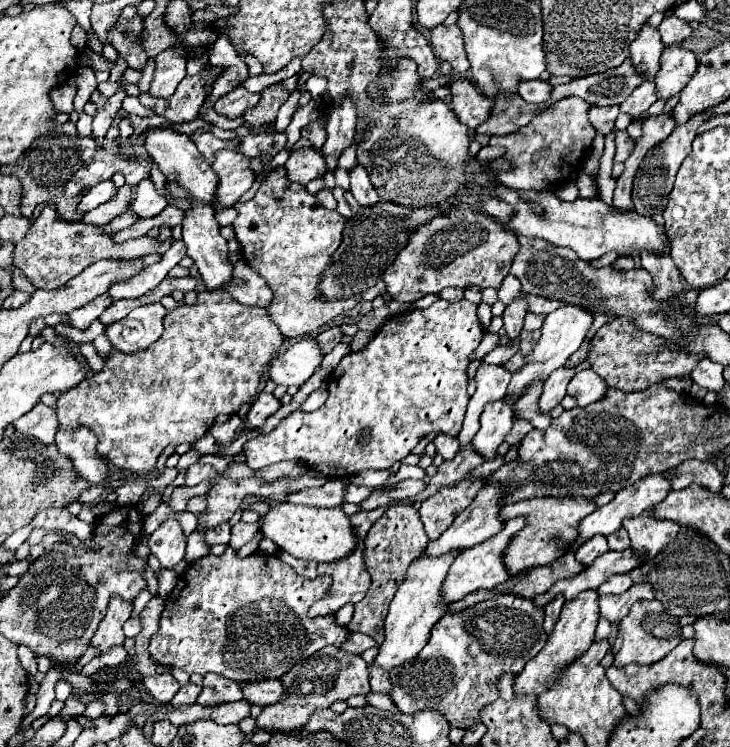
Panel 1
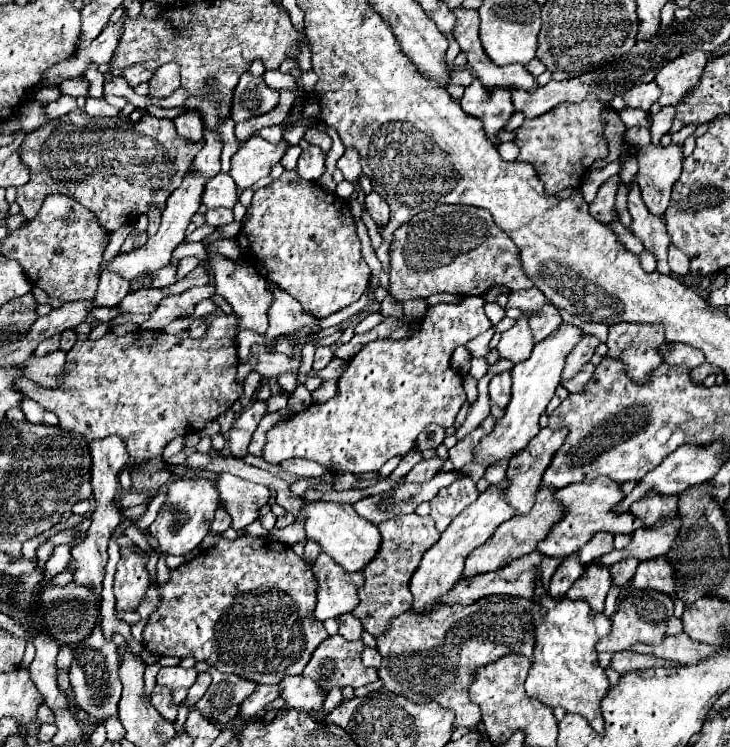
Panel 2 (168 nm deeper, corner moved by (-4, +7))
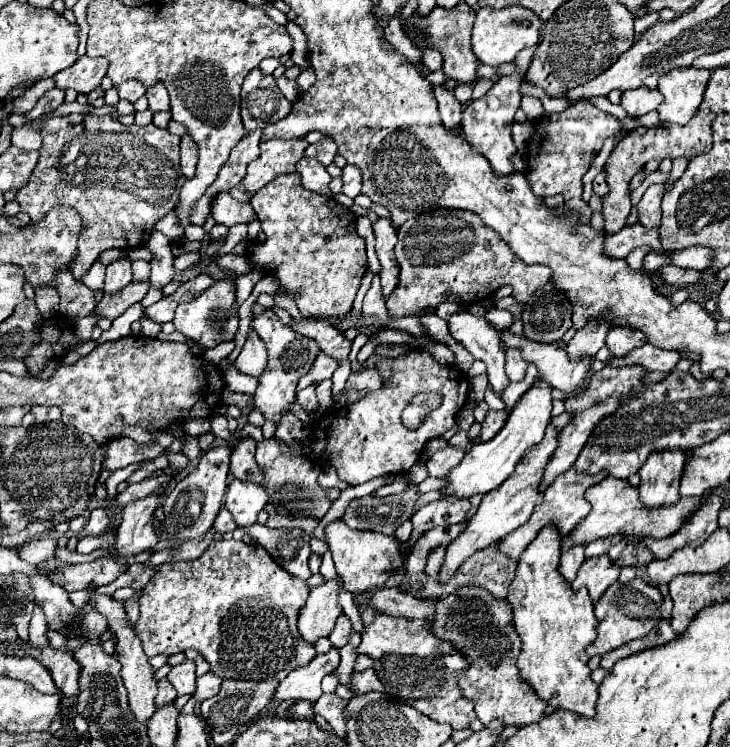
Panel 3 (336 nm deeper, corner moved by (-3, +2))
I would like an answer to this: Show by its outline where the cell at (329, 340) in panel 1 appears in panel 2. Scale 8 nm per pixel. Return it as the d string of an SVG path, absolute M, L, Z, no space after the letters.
M317 346L315 350L315 362L313 362L313 370L323 370L333 358L333 352L329 346Z

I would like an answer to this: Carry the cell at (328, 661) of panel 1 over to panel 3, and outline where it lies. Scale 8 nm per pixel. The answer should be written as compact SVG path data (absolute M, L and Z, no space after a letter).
M372 669L366 671L352 671L350 675L350 689L354 693L368 693L368 691L384 691L380 679L376 677L376 673Z

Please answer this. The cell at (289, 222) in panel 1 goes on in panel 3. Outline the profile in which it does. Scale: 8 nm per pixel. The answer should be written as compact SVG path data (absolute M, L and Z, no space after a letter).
M298 173L280 175L270 181L266 187L258 189L250 199L260 223L262 233L266 235L264 241L254 239L248 245L246 257L252 269L264 269L264 275L274 275L278 287L286 293L294 293L296 305L300 313L308 319L330 319L342 317L352 309L352 301L360 287L360 279L366 273L366 245L364 239L356 233L356 217L350 209L338 205L332 197L314 195L300 185Z

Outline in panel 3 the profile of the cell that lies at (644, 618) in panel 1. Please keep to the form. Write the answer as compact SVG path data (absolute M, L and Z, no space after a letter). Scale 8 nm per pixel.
M640 577L632 579L626 585L614 583L612 587L608 587L608 591L594 605L594 613L596 613L598 621L600 621L600 625L598 625L598 637L596 637L596 641L586 649L588 657L610 653L610 651L626 645L632 639L648 635L662 621L660 607L662 607L662 593L656 587L648 585Z

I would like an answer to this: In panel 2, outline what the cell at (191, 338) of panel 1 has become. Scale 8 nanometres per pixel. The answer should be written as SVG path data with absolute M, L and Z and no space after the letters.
M217 310L205 316L205 322L209 324L209 328L203 340L193 340L189 336L189 330L183 330L179 334L165 334L163 330L137 330L125 336L107 334L101 340L77 340L75 346L67 352L67 362L59 386L43 388L41 384L21 376L13 380L13 388L19 390L25 398L31 398L43 408L55 412L59 426L63 426L65 430L79 432L87 436L87 440L107 438L115 434L125 442L131 460L151 460L155 456L161 456L163 448L177 436L199 432L207 422L217 420L243 394L243 386L235 380L239 358L237 348L231 342L231 338L237 336L235 316L227 316Z

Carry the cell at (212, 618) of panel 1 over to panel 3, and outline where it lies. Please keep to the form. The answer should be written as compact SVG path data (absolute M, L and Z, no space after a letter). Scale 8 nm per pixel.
M220 539L194 561L158 565L156 575L158 577L152 577L142 589L140 619L136 625L136 635L148 657L160 653L170 657L194 649L210 663L212 673L218 677L244 681L264 681L264 675L282 681L294 667L304 667L316 657L314 643L306 643L302 635L298 635L298 611L306 605L310 587L304 579L296 579L288 571L282 571L264 547L246 545L236 539Z

